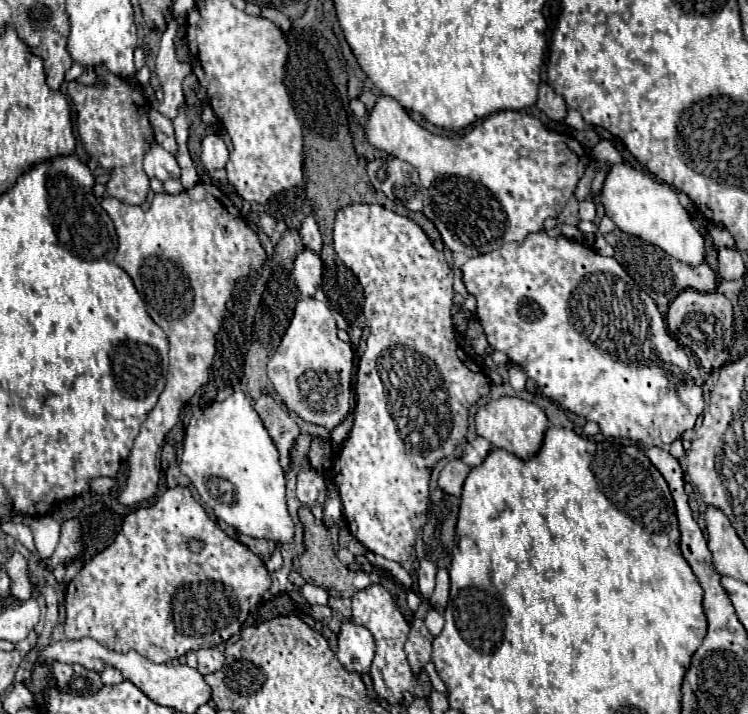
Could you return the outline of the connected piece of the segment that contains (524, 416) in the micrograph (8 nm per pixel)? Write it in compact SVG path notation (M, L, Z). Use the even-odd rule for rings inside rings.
M499 397L479 407L475 415L475 429L477 429L477 435L485 437L493 447L501 447L521 459L531 459L543 443L543 433L547 429L547 417L531 401L525 401L521 397Z

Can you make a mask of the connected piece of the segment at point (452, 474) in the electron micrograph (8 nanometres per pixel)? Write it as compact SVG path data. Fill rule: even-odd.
M461 459L447 461L447 465L439 473L439 487L449 495L459 497L461 489L463 489L463 481L469 471L471 471L471 467L467 467Z

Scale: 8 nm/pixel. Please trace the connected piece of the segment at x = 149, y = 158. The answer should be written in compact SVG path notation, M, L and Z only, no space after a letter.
M153 143L151 149L145 153L143 169L145 169L147 177L157 177L159 181L179 177L177 159L171 153L167 153L159 143Z

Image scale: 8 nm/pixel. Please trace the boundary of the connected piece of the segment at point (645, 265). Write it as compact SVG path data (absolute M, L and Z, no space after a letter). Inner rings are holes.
M613 231L605 237L613 247L615 247L615 259L623 265L623 269L635 279L635 283L657 303L659 307L659 313L665 315L667 313L667 307L669 303L685 289L695 289L695 291L701 291L701 293L711 293L715 291L717 287L717 275L715 271L703 261L695 267L667 255L663 249L639 239L639 237L633 237L633 235L627 235L623 231Z

